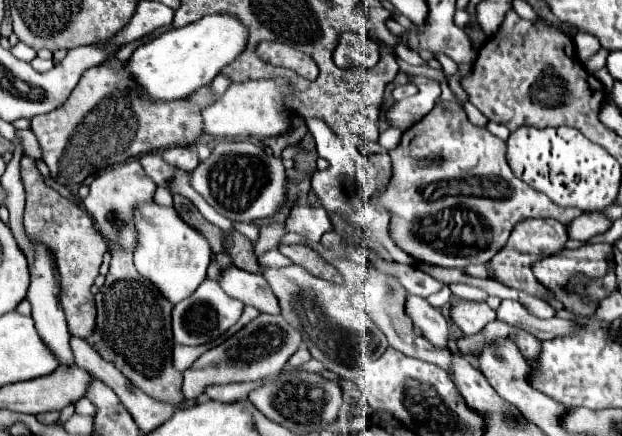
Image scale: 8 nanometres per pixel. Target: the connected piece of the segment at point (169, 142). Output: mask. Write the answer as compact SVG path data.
M111 54L107 62L89 68L89 72L81 76L63 106L35 116L31 120L31 130L43 148L43 162L49 166L51 178L59 184L81 184L89 174L125 162L137 154L193 142L203 132L199 108L209 104L213 104L209 88L195 92L195 96L187 100L173 100L167 104L151 104L139 98L131 88L131 78L123 70L123 64L113 62Z

